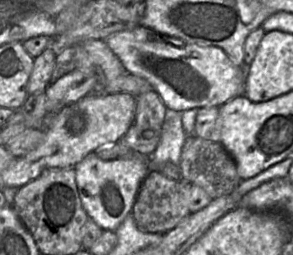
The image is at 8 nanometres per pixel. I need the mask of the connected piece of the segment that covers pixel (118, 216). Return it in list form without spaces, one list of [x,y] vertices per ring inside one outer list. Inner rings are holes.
[[[96,152],[88,154],[75,165],[76,184],[82,206],[88,217],[104,231],[115,231],[131,213],[139,188],[151,172],[158,172],[168,179],[181,180],[178,165],[170,162],[156,164],[152,159],[114,159],[103,160]]]

